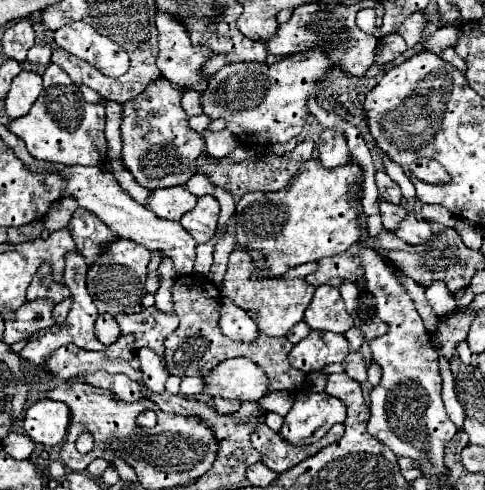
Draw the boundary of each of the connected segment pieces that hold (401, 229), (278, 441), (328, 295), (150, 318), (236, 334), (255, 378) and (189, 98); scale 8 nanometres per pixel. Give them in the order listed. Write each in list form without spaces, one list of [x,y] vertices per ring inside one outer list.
[[[408,214],[396,228],[396,236],[408,244],[426,244],[432,236],[432,224],[424,218]]]
[[[262,424],[252,434],[252,446],[262,454],[262,462],[270,470],[282,474],[282,472],[290,470],[292,466],[296,466],[298,462],[302,462],[304,458],[316,454],[324,446],[336,442],[342,434],[344,434],[344,426],[334,424],[328,430],[328,434],[322,436],[318,442],[314,442],[310,446],[294,446],[294,444],[288,444],[284,438],[280,438],[280,434],[272,432],[266,424]]]
[[[334,286],[316,288],[314,298],[304,314],[304,322],[312,330],[328,330],[328,332],[338,332],[338,334],[344,334],[354,324],[352,316],[344,308],[338,288]]]
[[[146,308],[138,314],[116,314],[114,316],[118,326],[122,326],[122,336],[134,336],[136,348],[150,348],[158,356],[164,354],[164,340],[170,332],[176,330],[178,318],[170,318],[162,312],[156,312],[156,308]]]
[[[228,298],[222,300],[218,324],[220,324],[220,330],[224,332],[224,336],[238,340],[238,342],[252,342],[260,334],[256,324],[248,316],[248,312],[234,306]]]
[[[232,358],[220,362],[204,376],[204,396],[208,398],[234,398],[234,400],[260,400],[268,390],[266,374],[248,358]]]
[[[186,90],[184,96],[182,96],[182,108],[188,116],[194,116],[194,114],[200,114],[202,108],[200,108],[200,94],[196,90]]]

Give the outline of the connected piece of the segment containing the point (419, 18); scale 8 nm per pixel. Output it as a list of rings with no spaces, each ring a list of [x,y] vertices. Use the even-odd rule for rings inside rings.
[[[414,12],[412,16],[408,16],[408,18],[400,24],[398,32],[402,34],[404,42],[406,42],[410,48],[420,42],[420,34],[422,34],[424,22],[426,22],[426,16],[424,16],[422,12]]]

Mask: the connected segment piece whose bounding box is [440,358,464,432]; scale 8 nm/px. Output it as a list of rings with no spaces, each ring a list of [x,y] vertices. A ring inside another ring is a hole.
[[[440,358],[440,374],[442,374],[442,378],[444,378],[442,400],[444,400],[444,406],[446,406],[446,412],[448,412],[450,420],[458,426],[458,432],[460,432],[460,430],[464,430],[464,410],[462,410],[460,402],[456,400],[454,380],[452,380],[452,374],[450,374],[450,368],[448,368],[446,358]]]

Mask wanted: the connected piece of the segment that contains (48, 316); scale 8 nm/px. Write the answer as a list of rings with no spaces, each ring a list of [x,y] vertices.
[[[26,300],[18,310],[2,310],[2,318],[6,324],[2,340],[6,344],[14,344],[34,334],[36,330],[52,326],[54,324],[52,308],[54,308],[52,300],[34,300],[34,302]]]

